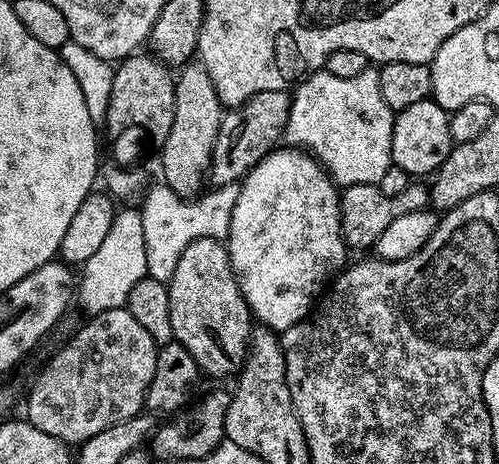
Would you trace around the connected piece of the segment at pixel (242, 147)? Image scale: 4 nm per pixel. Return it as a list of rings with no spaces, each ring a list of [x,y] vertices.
[[[289,90],[256,93],[239,107],[229,108],[223,114],[220,133],[216,133],[216,145],[208,168],[208,179],[209,182],[211,179],[214,187],[228,187],[245,179],[247,173],[265,155],[279,146],[286,130],[291,98]]]

